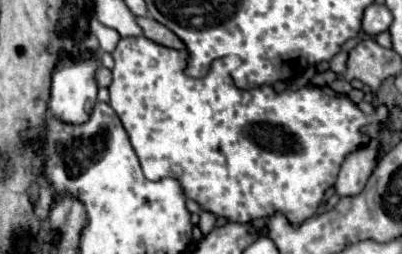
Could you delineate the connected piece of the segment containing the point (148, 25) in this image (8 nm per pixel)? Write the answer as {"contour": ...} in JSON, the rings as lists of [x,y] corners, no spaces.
{"contour":[[[137,17],[139,26],[144,30],[144,36],[160,46],[168,46],[172,50],[184,50],[184,44],[178,40],[176,34],[172,34],[166,26],[162,26],[160,22],[148,18],[148,17]]]}

